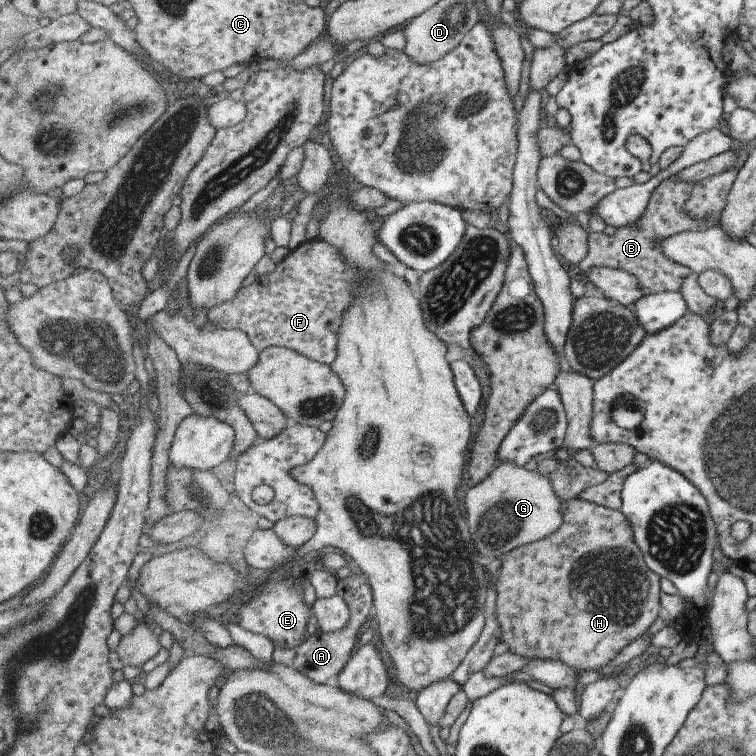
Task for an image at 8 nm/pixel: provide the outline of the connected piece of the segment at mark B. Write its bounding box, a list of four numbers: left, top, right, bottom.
[579,175,716,296]

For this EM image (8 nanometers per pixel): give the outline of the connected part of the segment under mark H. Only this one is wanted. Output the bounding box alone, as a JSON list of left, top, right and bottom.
[497,496,663,671]

